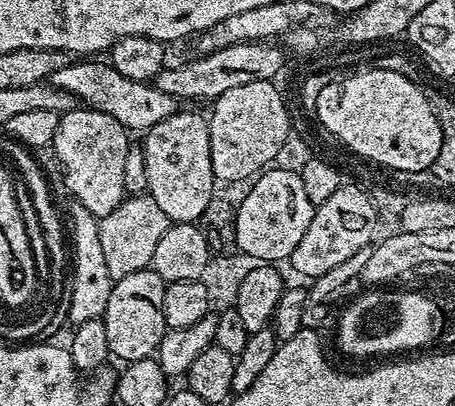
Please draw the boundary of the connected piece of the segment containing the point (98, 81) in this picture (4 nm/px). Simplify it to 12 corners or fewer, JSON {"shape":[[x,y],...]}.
{"shape":[[101,58],[55,70],[54,88],[111,114],[130,134],[178,111],[151,82]]}

